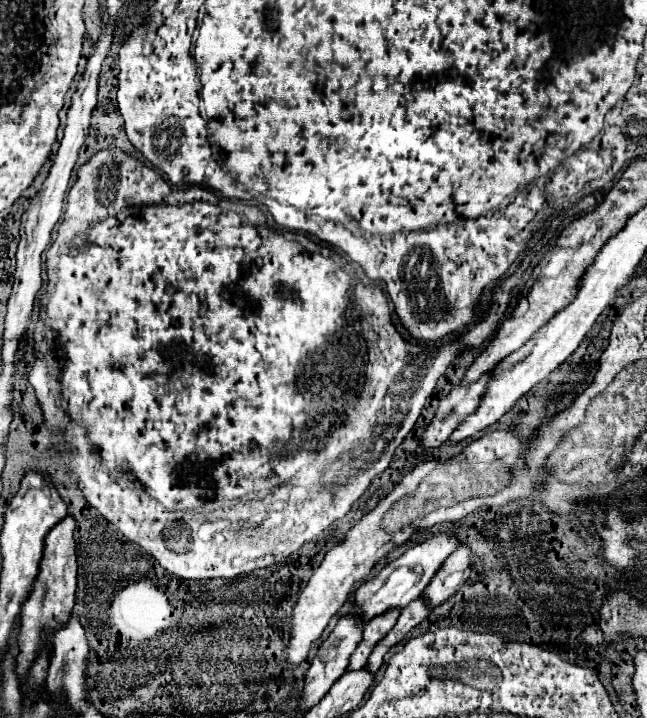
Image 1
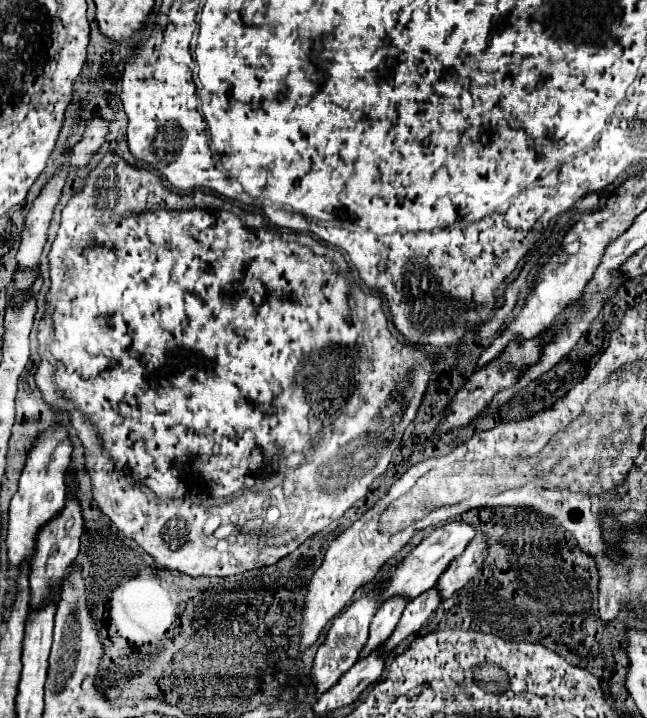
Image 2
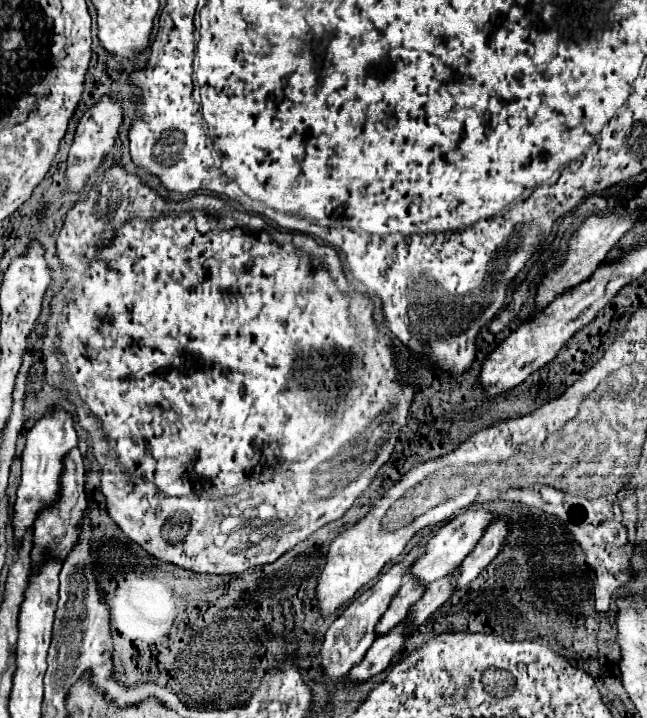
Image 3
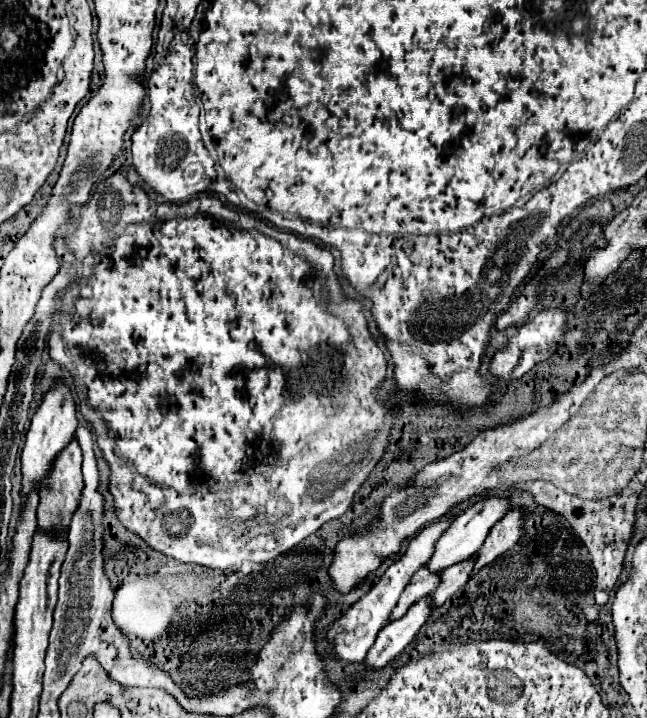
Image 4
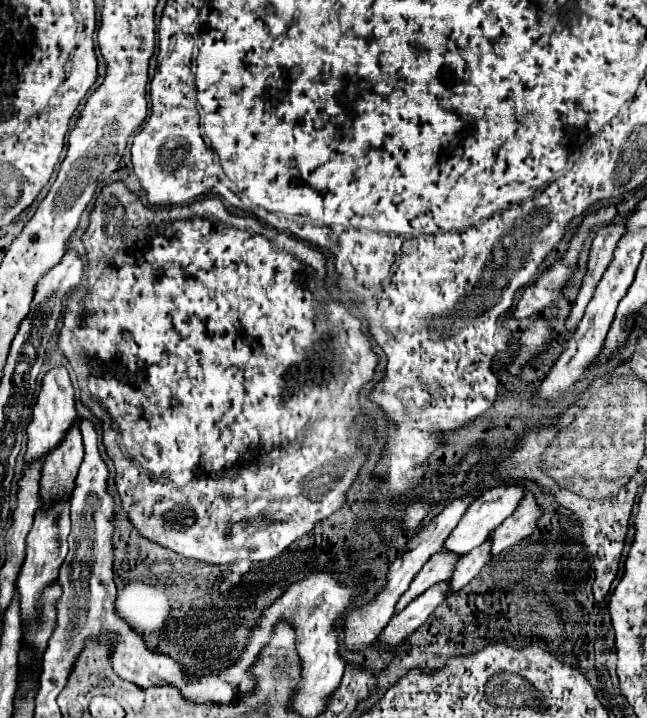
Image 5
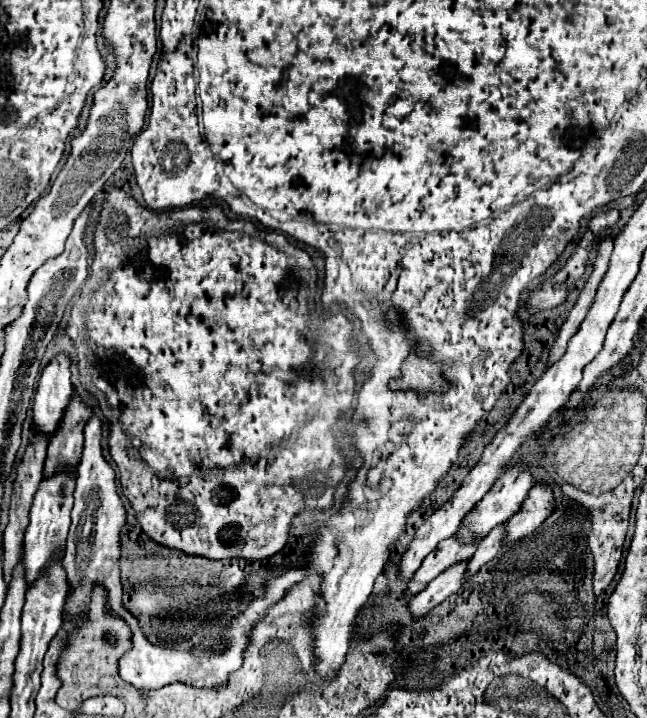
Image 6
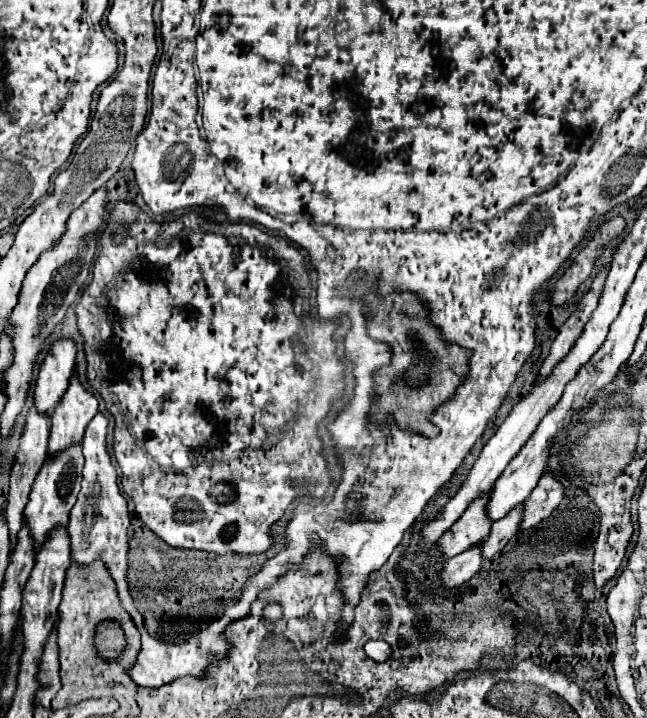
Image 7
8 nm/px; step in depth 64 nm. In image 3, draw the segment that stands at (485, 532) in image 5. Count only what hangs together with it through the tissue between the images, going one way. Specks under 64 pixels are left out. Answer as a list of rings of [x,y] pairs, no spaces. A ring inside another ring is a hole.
[[[466,510],[460,516],[448,520],[440,528],[436,528],[436,532],[426,542],[424,554],[420,558],[416,558],[414,564],[410,566],[408,576],[420,580],[424,586],[428,586],[430,582],[434,582],[442,576],[448,576],[452,572],[452,568],[456,568],[456,564],[460,564],[460,560],[464,560],[464,556],[468,556],[468,552],[472,552],[472,544],[476,544],[476,540],[480,540],[480,534],[484,534],[484,528],[490,524],[490,520],[492,520],[490,512]]]

